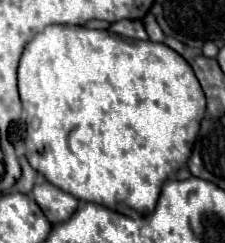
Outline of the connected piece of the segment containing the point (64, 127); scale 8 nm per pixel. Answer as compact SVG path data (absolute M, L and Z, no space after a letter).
M50 25L42 33L38 33L24 49L18 65L18 91L22 99L22 113L25 113L25 120L21 119L26 127L26 159L28 163L46 177L52 185L60 187L62 191L74 195L80 201L90 201L104 205L112 211L118 211L122 215L130 217L142 217L154 211L160 187L162 183L178 169L178 161L188 161L194 139L200 129L200 121L204 117L206 99L202 93L202 87L192 71L192 67L168 45L164 43L152 43L152 41L136 41L126 39L120 35L114 35L110 31L96 31L86 29L78 25Z

